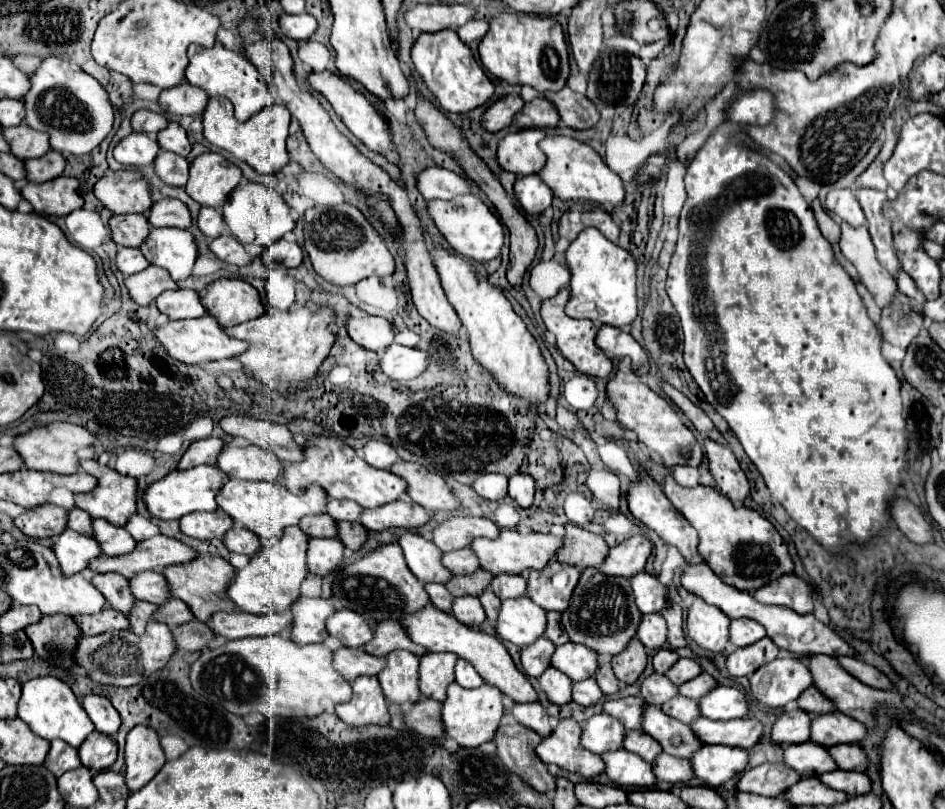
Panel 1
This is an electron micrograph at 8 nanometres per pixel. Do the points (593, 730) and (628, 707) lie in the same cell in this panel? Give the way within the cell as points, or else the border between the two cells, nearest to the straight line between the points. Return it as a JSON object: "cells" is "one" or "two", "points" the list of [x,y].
{"cells":"two","points":[[602,712],[606,712],[607,714],[613,716],[613,718],[617,718],[617,720],[620,720],[623,723],[623,726],[625,726],[626,731]]}

